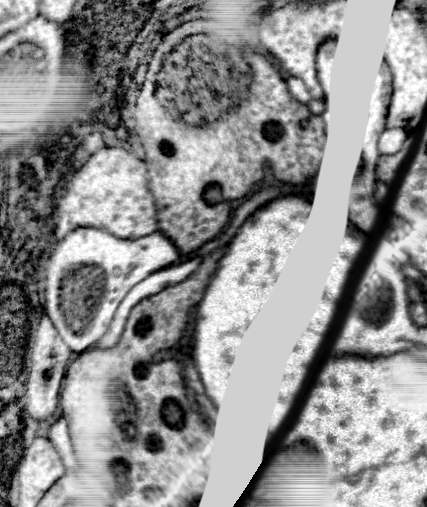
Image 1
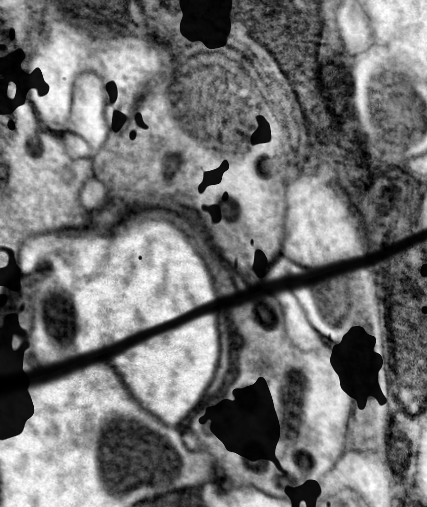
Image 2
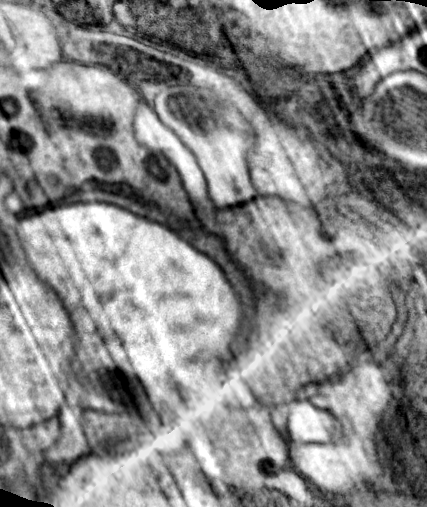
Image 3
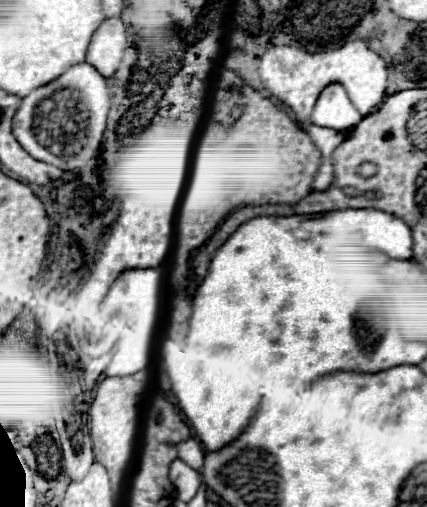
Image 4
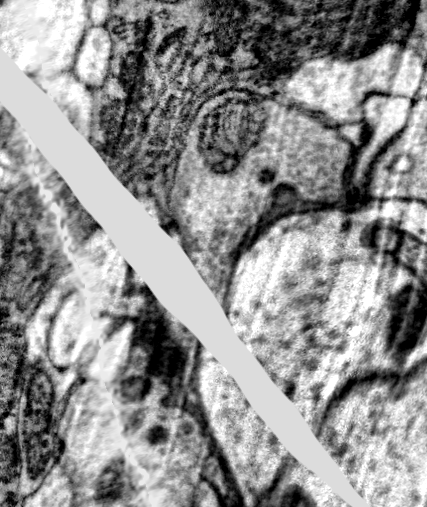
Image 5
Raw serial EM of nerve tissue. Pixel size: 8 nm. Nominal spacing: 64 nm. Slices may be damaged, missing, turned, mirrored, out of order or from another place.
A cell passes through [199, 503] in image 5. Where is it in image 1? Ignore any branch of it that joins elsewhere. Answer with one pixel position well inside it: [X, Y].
[350, 472]

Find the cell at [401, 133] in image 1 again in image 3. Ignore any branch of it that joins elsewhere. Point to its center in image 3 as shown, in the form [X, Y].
[279, 416]

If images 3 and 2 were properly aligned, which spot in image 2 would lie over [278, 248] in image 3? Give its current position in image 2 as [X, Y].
[237, 210]

